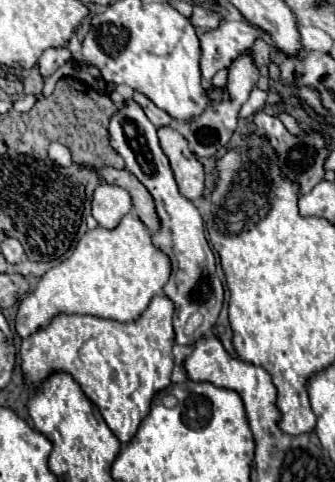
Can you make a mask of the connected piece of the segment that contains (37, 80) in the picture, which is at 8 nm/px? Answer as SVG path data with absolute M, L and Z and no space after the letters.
M37 66L27 70L27 88L25 88L25 94L35 94L37 96L43 90L43 84L45 84L45 78L39 74Z

